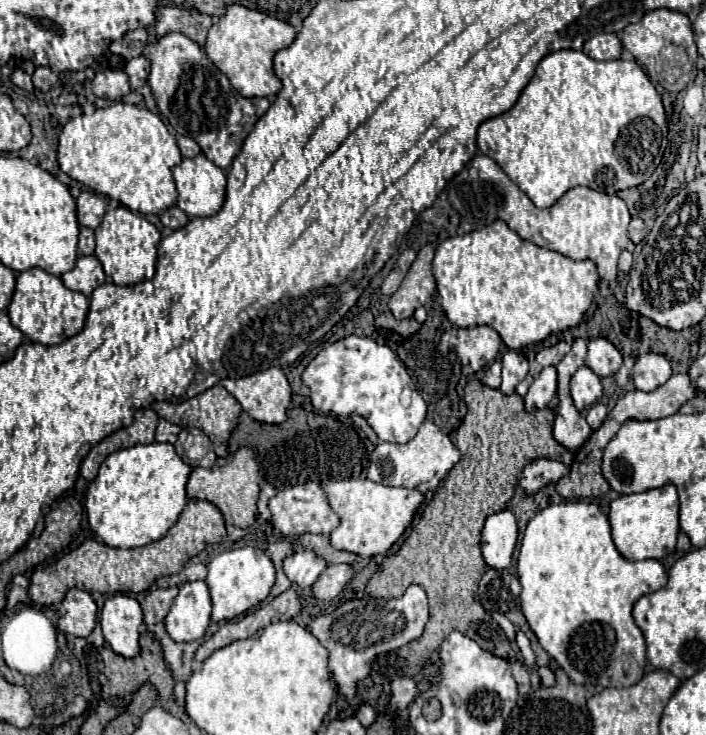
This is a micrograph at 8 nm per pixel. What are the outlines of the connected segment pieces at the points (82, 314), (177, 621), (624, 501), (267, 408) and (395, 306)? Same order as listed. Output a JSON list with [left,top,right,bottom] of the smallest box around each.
[[8,268,88,344],[166,582,210,642],[610,484,678,560],[222,368,292,424],[388,244,436,320]]

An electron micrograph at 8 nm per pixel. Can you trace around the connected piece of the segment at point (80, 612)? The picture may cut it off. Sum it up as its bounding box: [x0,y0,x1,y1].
[58,588,96,638]

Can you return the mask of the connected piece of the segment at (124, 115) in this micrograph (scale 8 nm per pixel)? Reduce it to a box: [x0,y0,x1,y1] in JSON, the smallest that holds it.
[58,102,180,214]

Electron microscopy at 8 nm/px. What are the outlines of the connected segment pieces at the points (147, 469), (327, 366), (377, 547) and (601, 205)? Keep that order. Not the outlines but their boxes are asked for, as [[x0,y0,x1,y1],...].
[[86,442,192,548],[302,336,426,442],[324,480,424,558],[448,154,630,282]]

